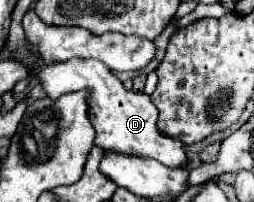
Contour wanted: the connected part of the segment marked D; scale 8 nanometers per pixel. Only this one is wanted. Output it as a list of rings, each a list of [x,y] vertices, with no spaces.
[[[25,41],[25,51],[29,53],[29,57],[21,57],[17,59],[19,63],[23,63],[29,71],[29,75],[35,75],[45,91],[45,95],[49,99],[57,99],[61,93],[67,93],[67,91],[89,91],[91,95],[87,97],[87,105],[89,105],[89,119],[91,119],[91,125],[93,129],[97,131],[95,135],[95,145],[101,147],[101,149],[117,149],[119,153],[133,153],[133,155],[139,155],[139,157],[151,157],[151,159],[157,159],[159,163],[163,165],[169,165],[169,167],[181,167],[185,163],[185,151],[183,151],[183,145],[181,141],[173,141],[171,137],[165,137],[159,133],[157,129],[157,109],[151,101],[149,95],[145,93],[135,93],[135,91],[127,91],[123,87],[123,83],[115,77],[113,71],[109,71],[101,61],[97,59],[69,59],[69,61],[53,61],[53,63],[43,63],[43,59],[31,49],[31,43]]]

